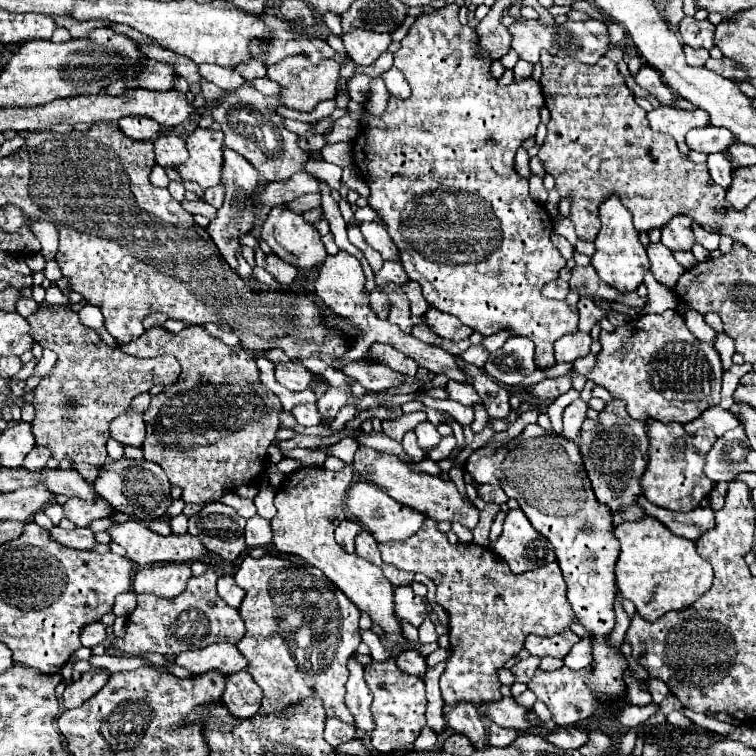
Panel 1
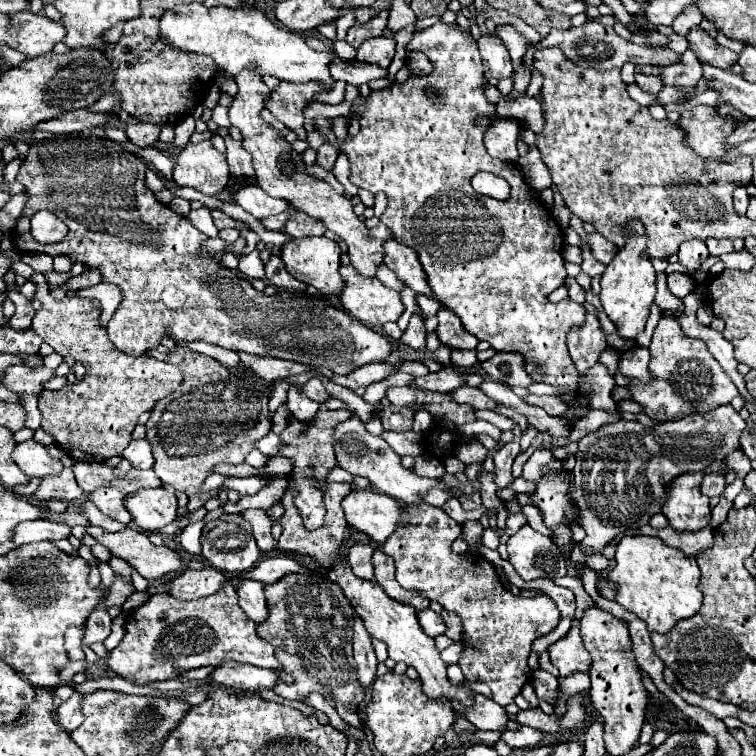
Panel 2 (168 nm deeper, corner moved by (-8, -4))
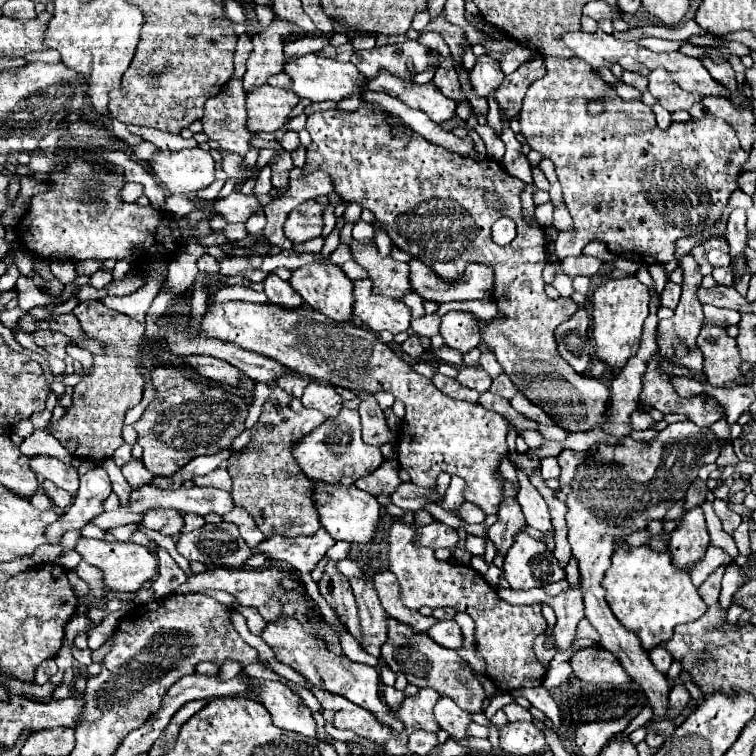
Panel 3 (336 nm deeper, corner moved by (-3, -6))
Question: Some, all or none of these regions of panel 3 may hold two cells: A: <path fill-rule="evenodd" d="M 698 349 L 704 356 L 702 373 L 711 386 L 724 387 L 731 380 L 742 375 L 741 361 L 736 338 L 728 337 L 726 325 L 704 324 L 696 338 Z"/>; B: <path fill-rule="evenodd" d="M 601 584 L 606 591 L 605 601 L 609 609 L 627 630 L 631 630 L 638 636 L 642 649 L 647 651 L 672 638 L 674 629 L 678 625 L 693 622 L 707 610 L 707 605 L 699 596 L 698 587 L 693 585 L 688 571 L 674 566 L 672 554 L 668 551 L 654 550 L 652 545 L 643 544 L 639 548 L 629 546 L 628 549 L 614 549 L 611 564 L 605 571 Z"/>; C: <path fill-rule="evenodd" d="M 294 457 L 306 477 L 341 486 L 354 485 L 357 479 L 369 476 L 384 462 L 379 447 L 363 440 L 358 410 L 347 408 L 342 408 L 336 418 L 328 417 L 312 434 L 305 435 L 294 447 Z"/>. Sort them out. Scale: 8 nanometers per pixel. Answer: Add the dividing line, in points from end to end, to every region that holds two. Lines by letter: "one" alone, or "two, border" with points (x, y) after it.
A: one
B: one
C: one

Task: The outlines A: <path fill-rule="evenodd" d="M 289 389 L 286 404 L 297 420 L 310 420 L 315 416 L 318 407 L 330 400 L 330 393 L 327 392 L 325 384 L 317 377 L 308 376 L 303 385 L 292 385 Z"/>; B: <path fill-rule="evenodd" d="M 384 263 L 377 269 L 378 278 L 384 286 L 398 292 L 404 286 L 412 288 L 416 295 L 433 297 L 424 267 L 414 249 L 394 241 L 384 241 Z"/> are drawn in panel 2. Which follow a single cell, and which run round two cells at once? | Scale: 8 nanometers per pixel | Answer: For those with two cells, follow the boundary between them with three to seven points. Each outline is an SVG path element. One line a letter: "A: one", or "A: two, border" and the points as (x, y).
A: two, border (300, 386), (311, 399), (321, 403)
B: two, border (383, 264), (394, 274), (405, 285)

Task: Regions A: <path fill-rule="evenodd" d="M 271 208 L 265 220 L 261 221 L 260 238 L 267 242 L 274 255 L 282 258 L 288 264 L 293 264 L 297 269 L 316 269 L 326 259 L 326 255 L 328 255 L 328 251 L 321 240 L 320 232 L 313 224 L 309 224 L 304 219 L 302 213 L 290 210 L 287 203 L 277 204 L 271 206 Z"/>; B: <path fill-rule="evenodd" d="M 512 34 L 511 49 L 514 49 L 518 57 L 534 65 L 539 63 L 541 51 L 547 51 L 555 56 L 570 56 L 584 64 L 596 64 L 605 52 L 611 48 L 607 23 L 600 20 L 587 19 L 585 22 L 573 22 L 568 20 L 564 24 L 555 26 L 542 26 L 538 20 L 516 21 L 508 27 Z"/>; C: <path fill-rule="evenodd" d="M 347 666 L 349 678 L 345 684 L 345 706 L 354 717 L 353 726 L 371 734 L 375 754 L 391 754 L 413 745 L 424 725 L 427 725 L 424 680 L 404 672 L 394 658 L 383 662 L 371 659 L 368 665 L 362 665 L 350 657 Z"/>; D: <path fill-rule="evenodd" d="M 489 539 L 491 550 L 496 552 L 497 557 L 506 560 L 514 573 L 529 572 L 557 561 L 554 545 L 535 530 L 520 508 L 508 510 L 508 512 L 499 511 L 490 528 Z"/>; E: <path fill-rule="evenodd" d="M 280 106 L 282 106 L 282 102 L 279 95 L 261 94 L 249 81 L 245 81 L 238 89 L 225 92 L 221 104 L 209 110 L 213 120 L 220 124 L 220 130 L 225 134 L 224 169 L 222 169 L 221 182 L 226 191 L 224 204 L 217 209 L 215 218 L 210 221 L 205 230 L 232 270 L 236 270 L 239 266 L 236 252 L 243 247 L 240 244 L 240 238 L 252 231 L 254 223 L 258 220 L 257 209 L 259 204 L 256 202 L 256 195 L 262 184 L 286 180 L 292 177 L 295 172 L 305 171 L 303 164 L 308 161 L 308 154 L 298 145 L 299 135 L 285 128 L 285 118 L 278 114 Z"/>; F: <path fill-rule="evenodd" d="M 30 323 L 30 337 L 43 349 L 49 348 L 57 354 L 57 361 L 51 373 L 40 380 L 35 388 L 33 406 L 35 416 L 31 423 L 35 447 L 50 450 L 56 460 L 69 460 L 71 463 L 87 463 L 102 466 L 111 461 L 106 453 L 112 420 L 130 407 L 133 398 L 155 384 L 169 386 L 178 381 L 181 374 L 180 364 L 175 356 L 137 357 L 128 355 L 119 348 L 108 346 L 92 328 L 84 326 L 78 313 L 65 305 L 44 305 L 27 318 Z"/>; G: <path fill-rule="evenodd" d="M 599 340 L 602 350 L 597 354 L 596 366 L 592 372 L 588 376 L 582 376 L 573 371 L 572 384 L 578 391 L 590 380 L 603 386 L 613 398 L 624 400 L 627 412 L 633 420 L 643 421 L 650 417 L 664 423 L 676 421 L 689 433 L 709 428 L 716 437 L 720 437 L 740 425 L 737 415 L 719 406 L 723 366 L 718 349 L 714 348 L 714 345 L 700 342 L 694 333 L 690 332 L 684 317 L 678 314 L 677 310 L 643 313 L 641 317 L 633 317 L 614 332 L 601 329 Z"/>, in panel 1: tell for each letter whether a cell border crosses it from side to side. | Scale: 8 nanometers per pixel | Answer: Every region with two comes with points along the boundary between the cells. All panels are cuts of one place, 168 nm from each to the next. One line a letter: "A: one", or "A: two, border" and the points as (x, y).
A: one
B: one
C: two, border (365, 665), (363, 678), (372, 696), (371, 733)
D: two, border (505, 512), (501, 532), (491, 542)
E: two, border (225, 148), (228, 147), (240, 154), (258, 173), (262, 183)
F: one
G: two, border (718, 405), (708, 407), (696, 418), (683, 425)

